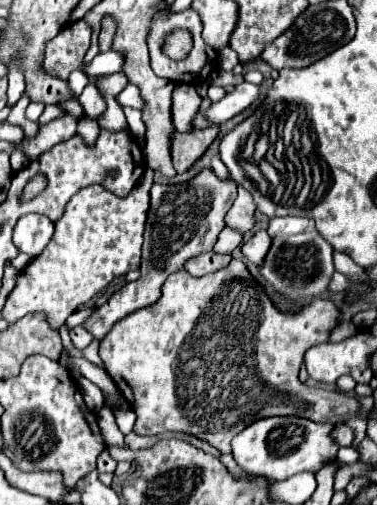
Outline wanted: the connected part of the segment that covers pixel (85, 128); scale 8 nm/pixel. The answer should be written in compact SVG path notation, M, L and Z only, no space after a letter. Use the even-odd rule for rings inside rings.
M84 116L77 124L76 133L81 135L87 146L92 147L99 135L99 125L96 119Z

